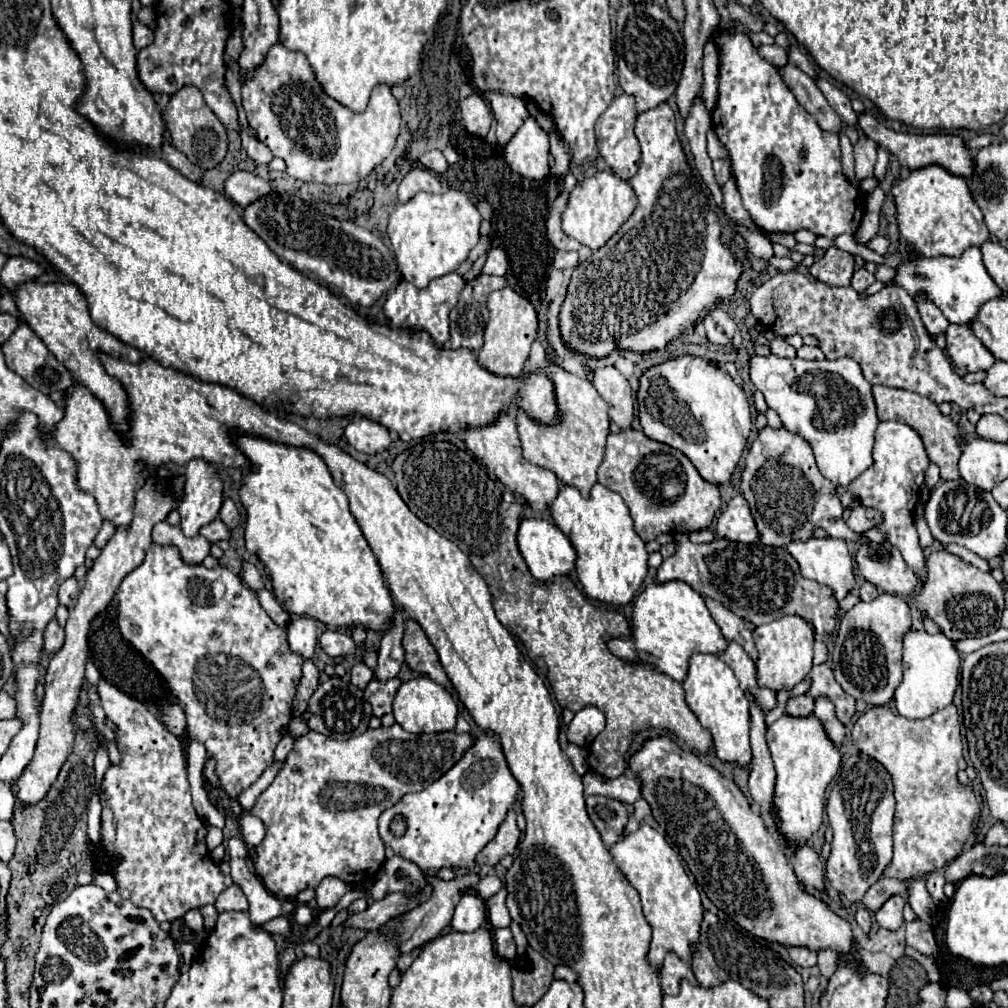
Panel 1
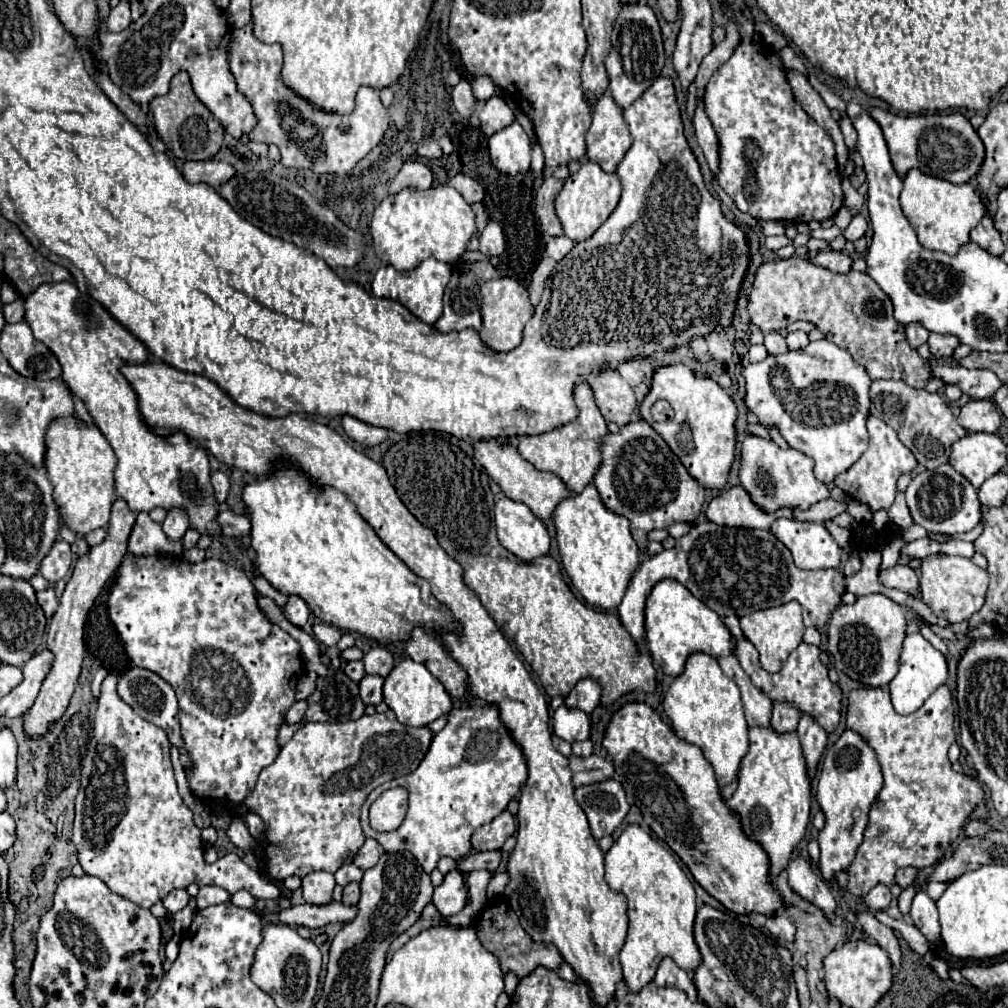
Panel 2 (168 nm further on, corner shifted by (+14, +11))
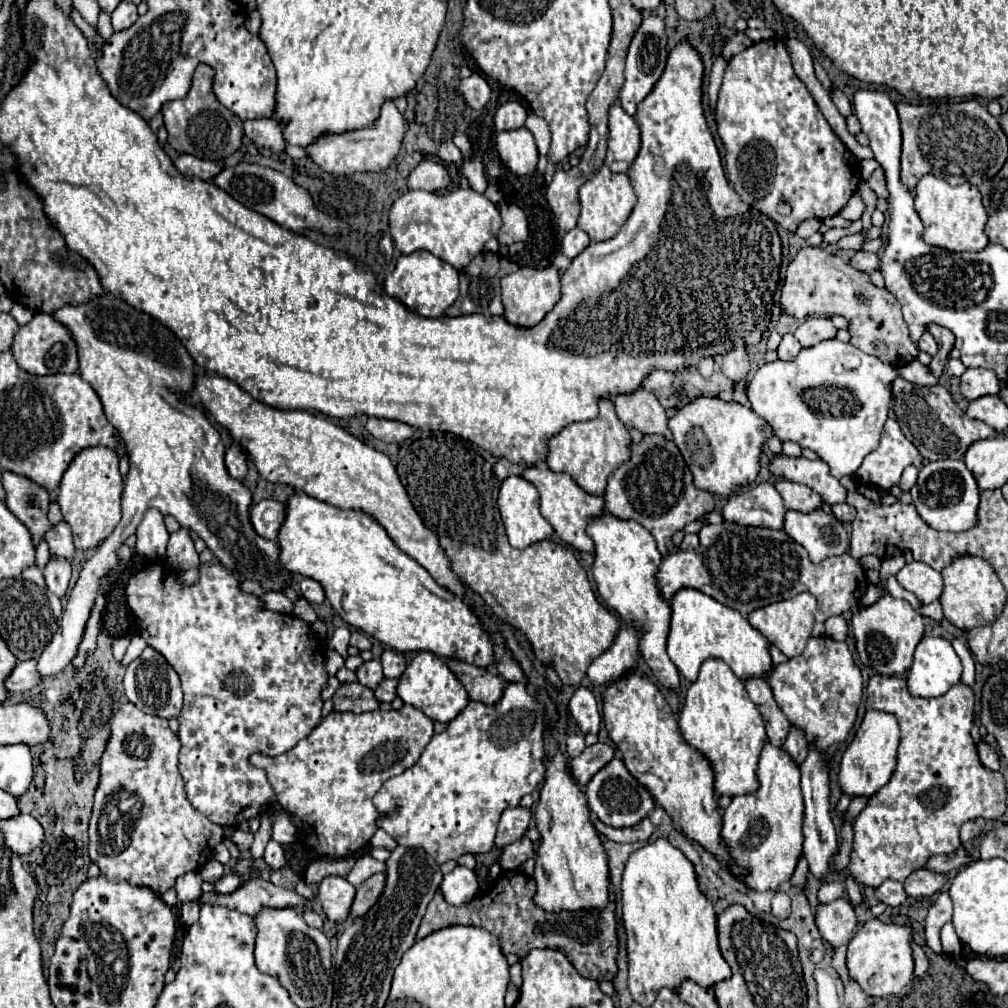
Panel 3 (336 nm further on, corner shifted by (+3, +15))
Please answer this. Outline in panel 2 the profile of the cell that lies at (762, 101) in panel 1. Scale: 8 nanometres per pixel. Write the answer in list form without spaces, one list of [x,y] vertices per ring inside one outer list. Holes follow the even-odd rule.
[[[741,41],[729,61],[719,65],[711,75],[703,101],[721,145],[721,173],[717,181],[739,211],[763,221],[809,223],[831,219],[843,207],[845,197],[837,173],[833,141],[793,99],[781,57],[773,47]]]

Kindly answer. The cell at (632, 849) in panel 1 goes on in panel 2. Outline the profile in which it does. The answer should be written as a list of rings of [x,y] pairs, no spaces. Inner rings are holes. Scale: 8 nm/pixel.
[[[627,825],[605,853],[605,881],[611,889],[625,893],[629,903],[629,933],[619,957],[625,983],[633,993],[653,981],[659,961],[667,955],[685,971],[693,971],[701,963],[699,949],[693,941],[695,889],[669,849],[639,825]]]

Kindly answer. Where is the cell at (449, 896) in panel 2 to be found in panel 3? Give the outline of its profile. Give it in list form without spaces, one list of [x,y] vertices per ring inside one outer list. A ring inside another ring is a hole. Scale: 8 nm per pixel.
[[[458,865],[454,871],[444,875],[440,887],[442,887],[444,899],[450,905],[462,905],[462,903],[468,903],[476,895],[478,879],[472,869]]]

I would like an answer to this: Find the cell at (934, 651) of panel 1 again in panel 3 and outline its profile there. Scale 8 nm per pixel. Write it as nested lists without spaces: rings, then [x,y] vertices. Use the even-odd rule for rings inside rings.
[[[924,637],[908,671],[908,689],[914,697],[940,697],[960,681],[962,663],[952,643],[942,637]]]

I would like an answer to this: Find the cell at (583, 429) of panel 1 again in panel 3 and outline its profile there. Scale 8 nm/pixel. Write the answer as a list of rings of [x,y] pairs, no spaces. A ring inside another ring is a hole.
[[[600,399],[600,415],[592,421],[568,425],[548,441],[548,467],[556,473],[568,473],[586,493],[604,495],[606,479],[630,457],[630,433],[616,417],[610,399]]]

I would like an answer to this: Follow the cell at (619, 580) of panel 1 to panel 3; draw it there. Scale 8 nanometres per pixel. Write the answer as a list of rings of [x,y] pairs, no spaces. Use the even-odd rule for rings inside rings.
[[[610,513],[594,517],[586,531],[592,537],[594,547],[596,547],[596,551],[594,551],[594,581],[596,581],[598,593],[602,595],[606,605],[610,609],[614,609],[618,613],[618,617],[626,625],[636,625],[636,629],[640,629],[640,653],[642,653],[642,659],[652,669],[654,677],[658,679],[658,683],[662,687],[666,687],[670,691],[676,691],[680,687],[680,673],[678,673],[676,665],[670,661],[670,657],[666,653],[666,637],[668,637],[672,609],[670,609],[670,603],[664,601],[664,597],[660,597],[660,587],[656,585],[656,569],[660,567],[660,561],[662,561],[662,555],[656,549],[656,539],[640,523],[622,521],[618,517],[612,517]]]

